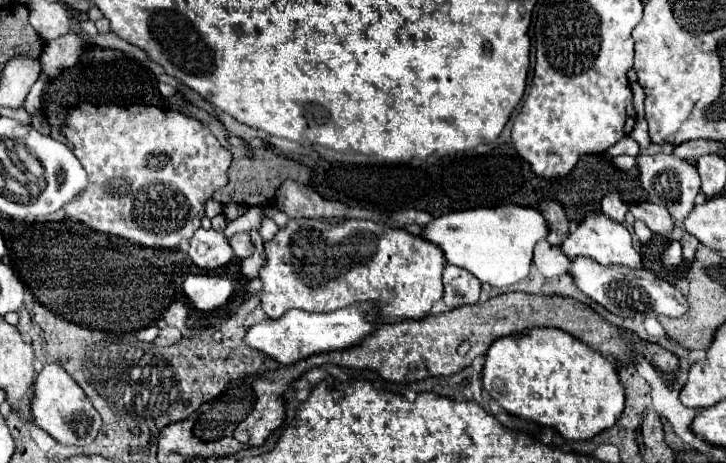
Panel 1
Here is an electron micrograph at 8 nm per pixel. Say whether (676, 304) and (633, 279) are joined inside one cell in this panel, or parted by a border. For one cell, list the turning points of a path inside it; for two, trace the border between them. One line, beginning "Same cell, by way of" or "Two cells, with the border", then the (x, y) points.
Same cell, by way of (648, 286)

